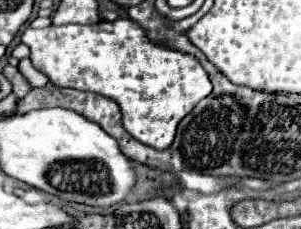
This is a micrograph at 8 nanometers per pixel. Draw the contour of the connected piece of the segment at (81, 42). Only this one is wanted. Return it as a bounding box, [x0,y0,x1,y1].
[22,20,212,150]

